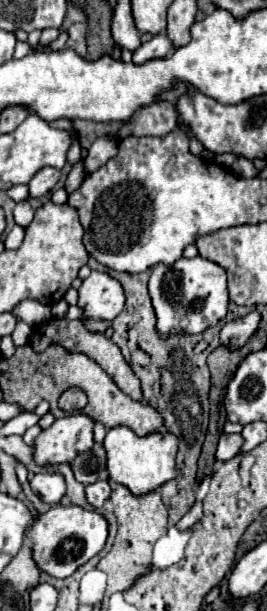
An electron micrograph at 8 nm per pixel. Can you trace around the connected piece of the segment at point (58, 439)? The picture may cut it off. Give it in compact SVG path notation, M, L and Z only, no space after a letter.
M82 412L56 418L54 424L44 428L32 444L32 456L36 456L36 464L70 464L80 452L92 448L92 426L94 420Z

